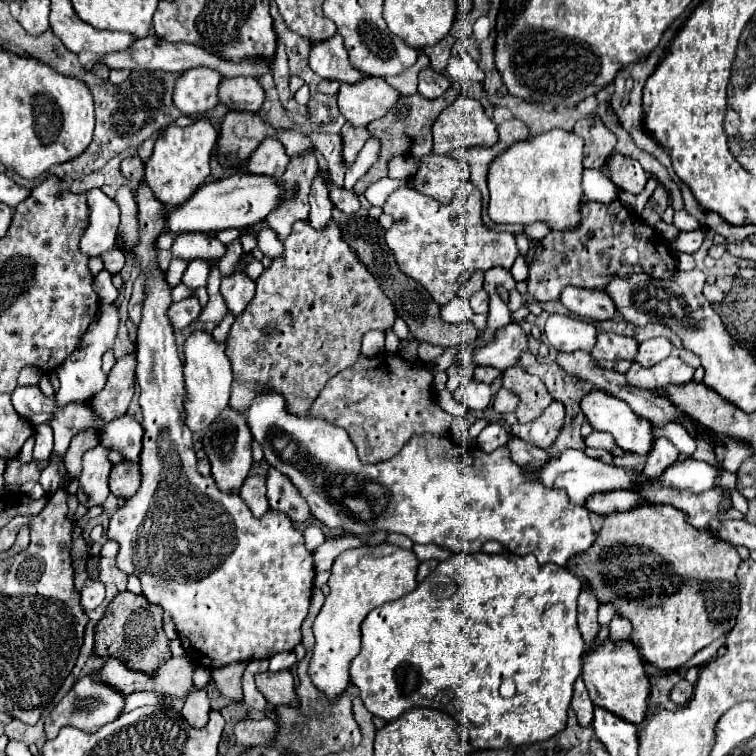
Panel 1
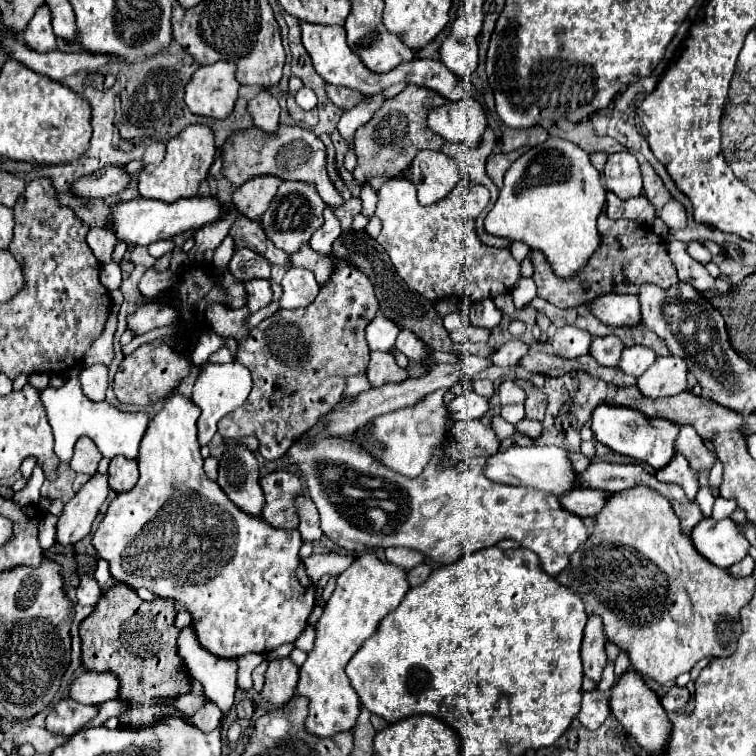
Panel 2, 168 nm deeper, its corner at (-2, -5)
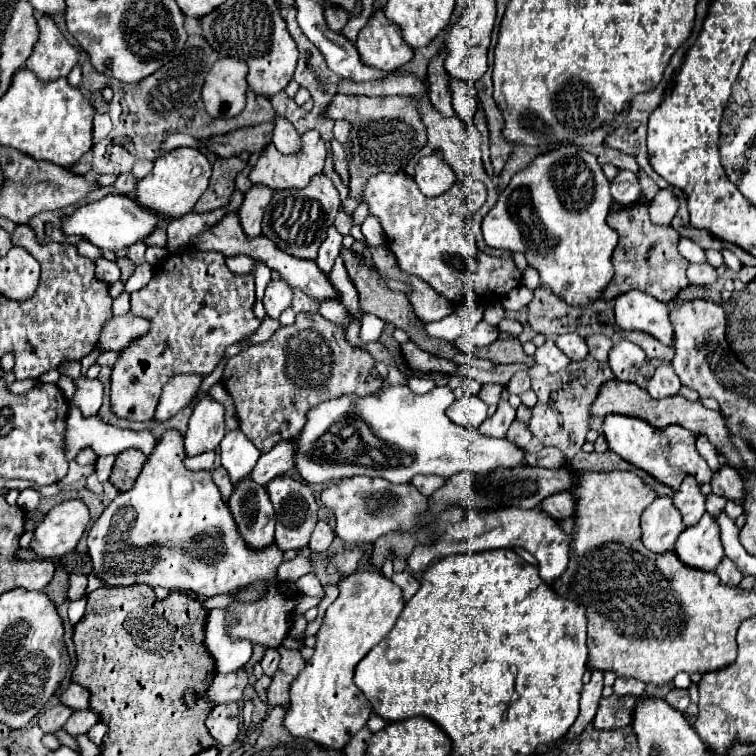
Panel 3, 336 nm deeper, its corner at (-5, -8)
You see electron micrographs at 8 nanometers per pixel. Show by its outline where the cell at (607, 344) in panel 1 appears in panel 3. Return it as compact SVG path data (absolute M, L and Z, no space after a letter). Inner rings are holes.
M594 334L594 336L588 336L586 338L586 344L590 348L590 354L598 360L598 362L606 362L606 356L612 348L612 340L604 334Z

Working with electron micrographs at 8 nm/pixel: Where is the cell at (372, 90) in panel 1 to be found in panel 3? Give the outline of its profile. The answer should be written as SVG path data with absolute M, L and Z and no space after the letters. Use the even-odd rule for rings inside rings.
M336 120L332 134L338 142L342 142L346 146L348 144L348 130L350 130L350 124L346 124L346 120Z

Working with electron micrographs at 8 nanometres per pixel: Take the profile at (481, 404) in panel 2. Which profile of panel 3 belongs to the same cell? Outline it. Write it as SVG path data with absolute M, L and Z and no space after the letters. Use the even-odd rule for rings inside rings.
M462 396L450 404L446 416L458 426L478 428L488 418L488 406L478 396Z

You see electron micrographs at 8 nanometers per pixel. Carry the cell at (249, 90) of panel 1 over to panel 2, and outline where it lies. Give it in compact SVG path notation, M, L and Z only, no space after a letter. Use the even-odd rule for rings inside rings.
M261 89L253 99L247 101L247 111L253 119L253 125L261 131L273 133L279 125L279 103L277 99L267 91Z

